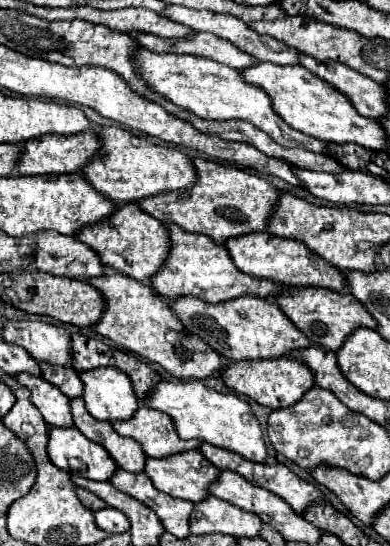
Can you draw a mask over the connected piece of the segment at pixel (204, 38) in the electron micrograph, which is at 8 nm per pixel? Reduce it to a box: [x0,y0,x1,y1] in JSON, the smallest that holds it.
[131,31,259,71]

